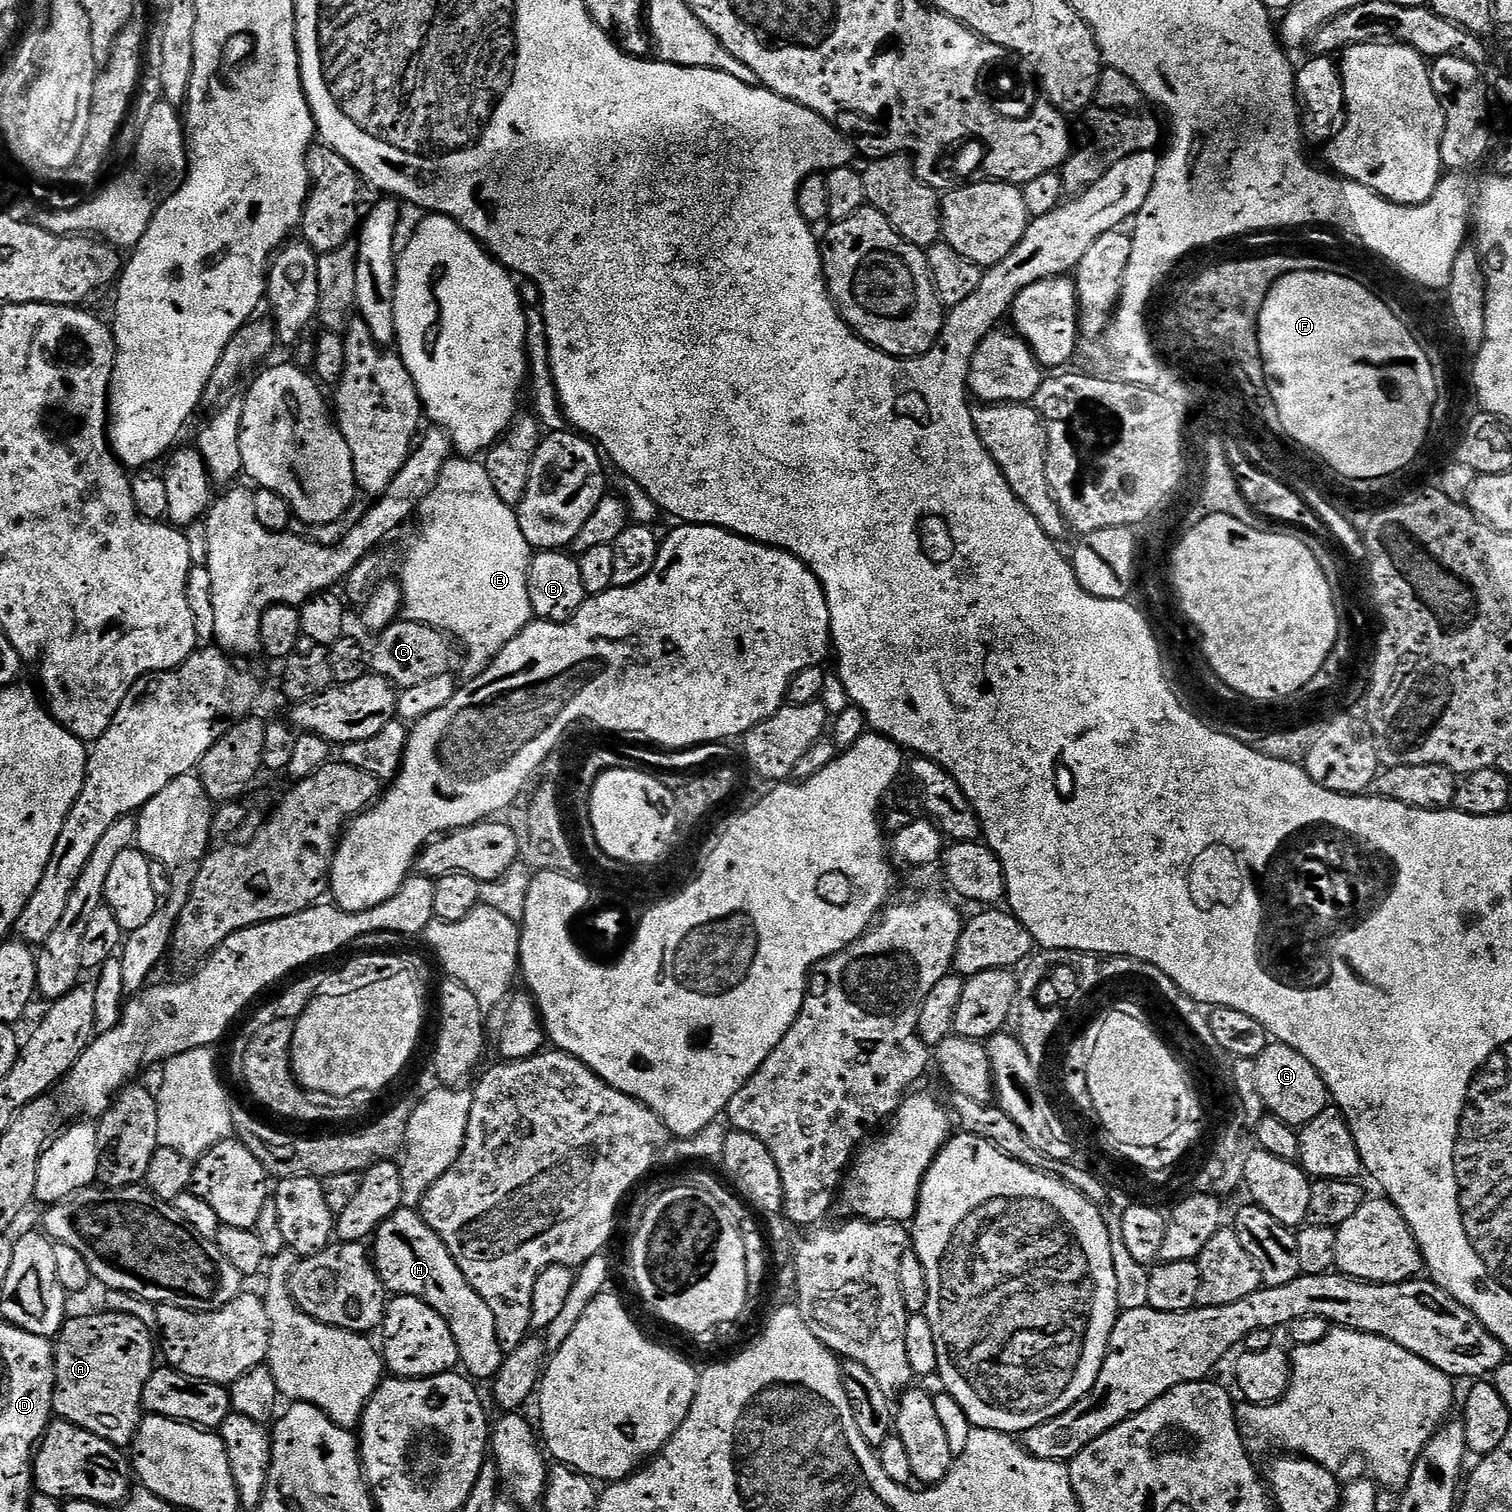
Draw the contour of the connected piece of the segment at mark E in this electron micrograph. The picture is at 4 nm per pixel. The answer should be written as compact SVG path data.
M453 458L446 462L434 490L420 505L419 515L424 516L424 525L404 560L404 573L398 576L403 589L403 615L460 639L476 666L483 665L534 619L528 593L528 567L534 549L522 534L517 509L498 498L490 474L479 459Z

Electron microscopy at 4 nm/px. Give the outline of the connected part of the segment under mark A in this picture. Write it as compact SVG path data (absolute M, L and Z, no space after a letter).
M101 1311L88 1317L65 1319L59 1336L55 1337L56 1385L52 1395L52 1411L59 1419L90 1430L90 1434L98 1434L98 1438L106 1438L106 1442L128 1446L136 1439L136 1431L140 1429L144 1384L157 1367L158 1348L154 1343L153 1329L138 1318L128 1313Z

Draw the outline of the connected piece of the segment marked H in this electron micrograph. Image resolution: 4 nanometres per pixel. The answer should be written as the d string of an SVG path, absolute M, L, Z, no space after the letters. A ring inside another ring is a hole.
M401 1207L389 1220L382 1222L371 1241L370 1255L372 1263L376 1265L376 1272L389 1293L418 1298L438 1310L442 1318L446 1318L450 1334L454 1334L454 1342L458 1342L459 1367L473 1381L492 1381L506 1355L498 1342L498 1326L494 1326L494 1314L490 1314L490 1306L482 1302L478 1290L466 1282L466 1274L458 1270L458 1262L454 1262L442 1238L430 1230L419 1211Z

